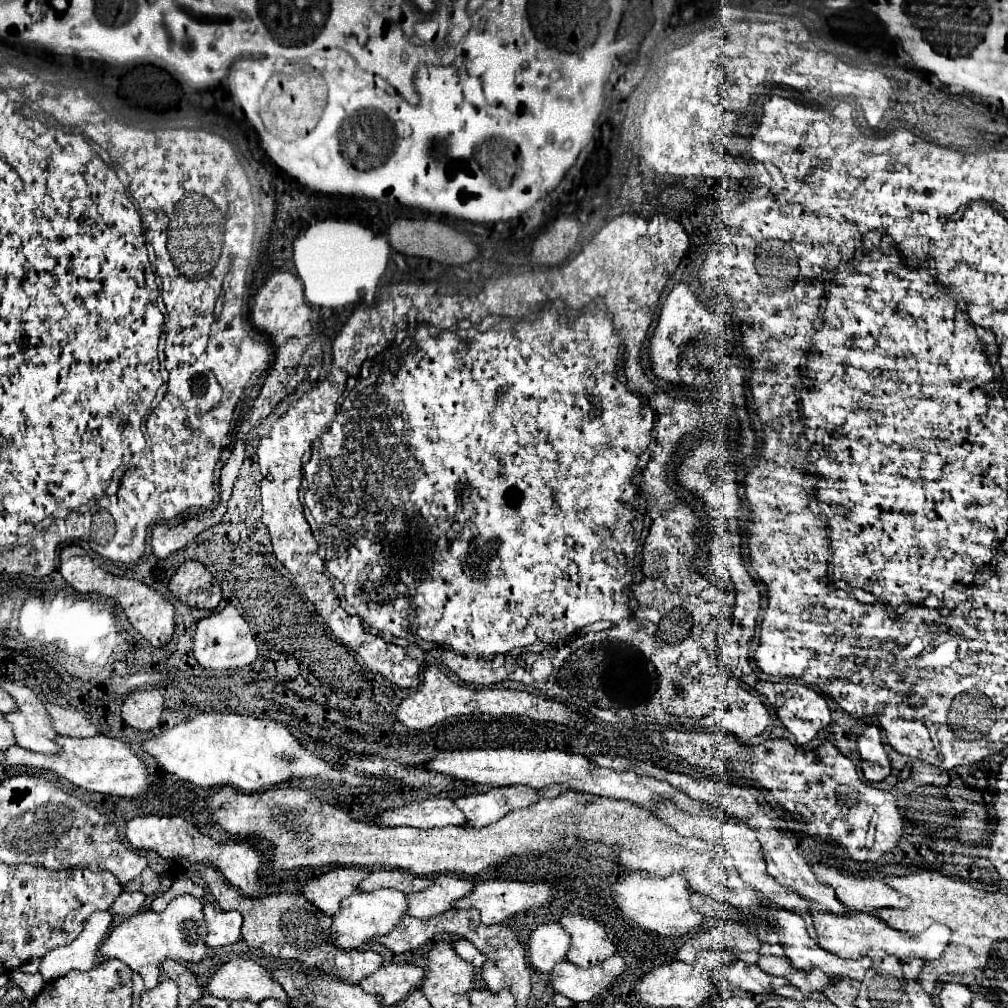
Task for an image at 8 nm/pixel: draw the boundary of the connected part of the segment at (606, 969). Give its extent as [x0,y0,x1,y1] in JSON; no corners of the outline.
[550,954,624,1002]

